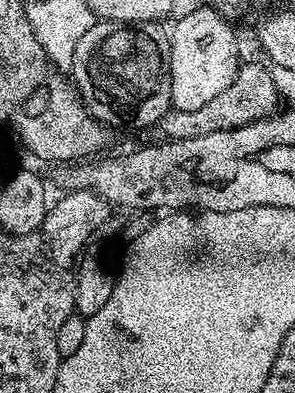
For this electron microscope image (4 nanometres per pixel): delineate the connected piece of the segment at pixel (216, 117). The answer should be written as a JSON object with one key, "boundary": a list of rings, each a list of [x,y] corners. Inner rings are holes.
{"boundary":[[[245,61],[234,76],[234,80],[230,80],[230,84],[222,92],[218,92],[214,100],[202,104],[202,108],[197,110],[169,109],[158,124],[158,130],[164,133],[165,139],[174,142],[190,140],[194,136],[206,136],[210,132],[233,130],[263,118],[270,118],[277,113],[278,106],[272,103],[272,98],[274,99],[273,81],[270,80],[268,66]]]}

